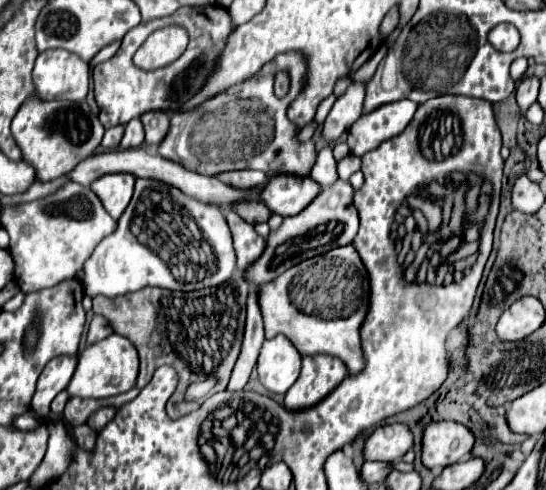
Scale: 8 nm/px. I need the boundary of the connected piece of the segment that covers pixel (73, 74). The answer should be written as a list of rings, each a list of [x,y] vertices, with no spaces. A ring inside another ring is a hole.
[[[65,49],[39,53],[33,69],[33,81],[41,99],[83,101],[89,93],[91,67],[79,55]]]

